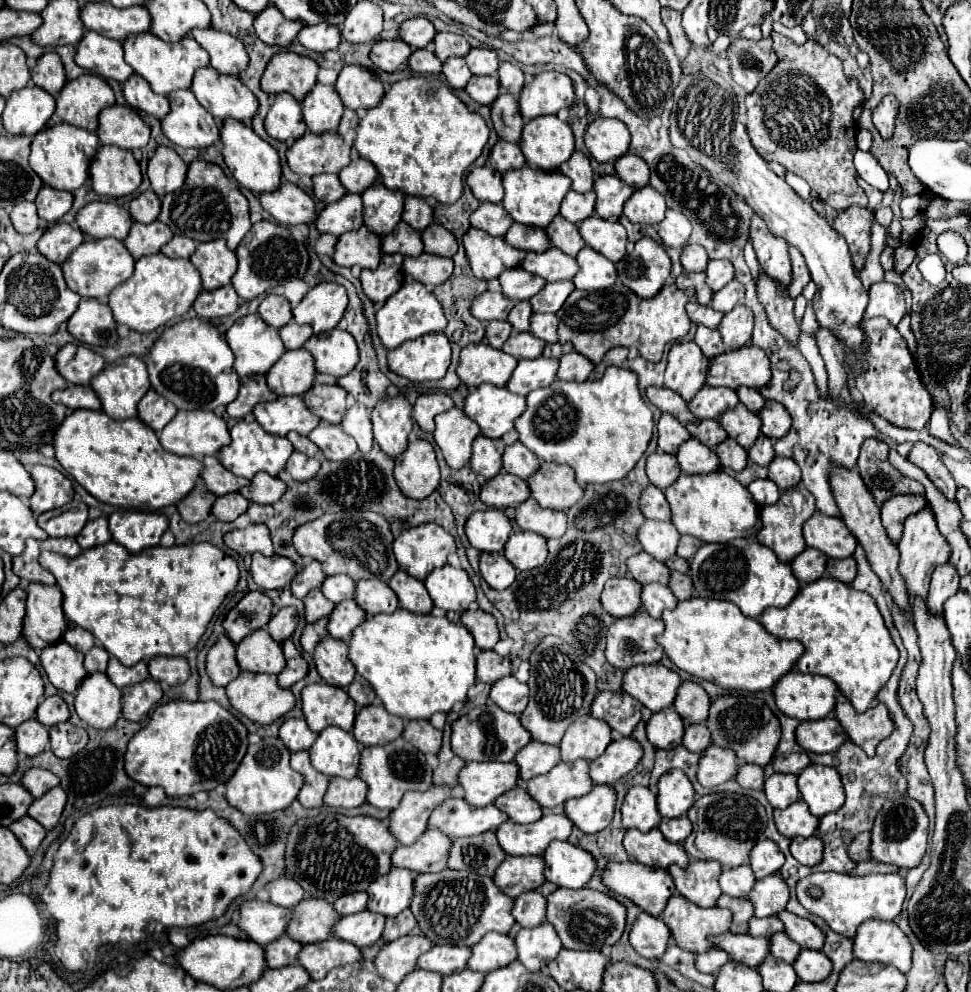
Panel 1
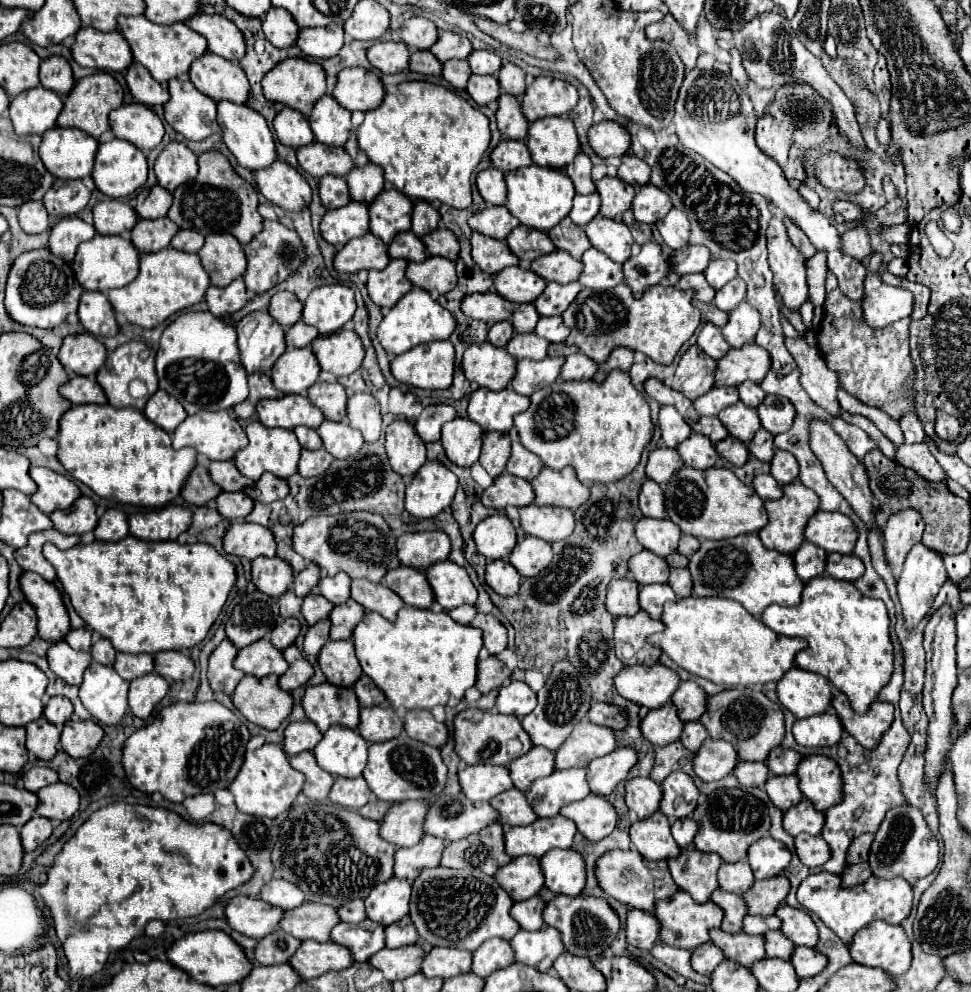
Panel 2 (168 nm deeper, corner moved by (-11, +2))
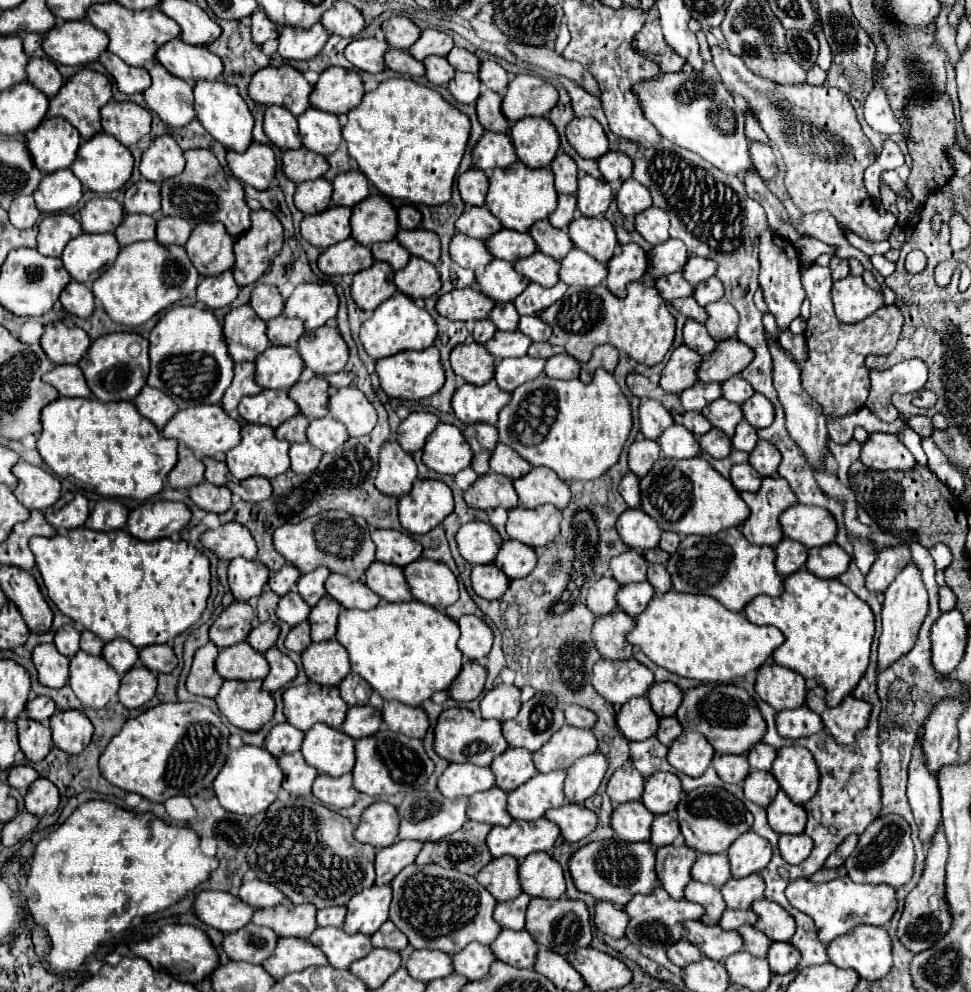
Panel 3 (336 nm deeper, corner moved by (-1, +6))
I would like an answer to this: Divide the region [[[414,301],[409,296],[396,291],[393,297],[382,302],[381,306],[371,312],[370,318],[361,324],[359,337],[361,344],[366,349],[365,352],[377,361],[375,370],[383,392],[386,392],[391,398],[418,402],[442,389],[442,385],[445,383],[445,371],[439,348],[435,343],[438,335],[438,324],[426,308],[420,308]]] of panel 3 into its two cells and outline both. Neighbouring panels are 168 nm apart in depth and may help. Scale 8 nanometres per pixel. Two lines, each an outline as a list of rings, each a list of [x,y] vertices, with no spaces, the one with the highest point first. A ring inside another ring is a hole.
[[[396,291],[393,297],[382,302],[381,306],[371,312],[370,318],[361,324],[361,344],[372,359],[381,361],[382,358],[393,357],[393,354],[406,350],[423,350],[436,346],[438,324],[426,308],[420,308],[414,301]]]
[[[437,346],[423,350],[406,350],[403,353],[393,354],[393,357],[382,358],[376,362],[375,370],[383,392],[391,398],[402,401],[423,400],[436,394],[445,383],[445,371]]]

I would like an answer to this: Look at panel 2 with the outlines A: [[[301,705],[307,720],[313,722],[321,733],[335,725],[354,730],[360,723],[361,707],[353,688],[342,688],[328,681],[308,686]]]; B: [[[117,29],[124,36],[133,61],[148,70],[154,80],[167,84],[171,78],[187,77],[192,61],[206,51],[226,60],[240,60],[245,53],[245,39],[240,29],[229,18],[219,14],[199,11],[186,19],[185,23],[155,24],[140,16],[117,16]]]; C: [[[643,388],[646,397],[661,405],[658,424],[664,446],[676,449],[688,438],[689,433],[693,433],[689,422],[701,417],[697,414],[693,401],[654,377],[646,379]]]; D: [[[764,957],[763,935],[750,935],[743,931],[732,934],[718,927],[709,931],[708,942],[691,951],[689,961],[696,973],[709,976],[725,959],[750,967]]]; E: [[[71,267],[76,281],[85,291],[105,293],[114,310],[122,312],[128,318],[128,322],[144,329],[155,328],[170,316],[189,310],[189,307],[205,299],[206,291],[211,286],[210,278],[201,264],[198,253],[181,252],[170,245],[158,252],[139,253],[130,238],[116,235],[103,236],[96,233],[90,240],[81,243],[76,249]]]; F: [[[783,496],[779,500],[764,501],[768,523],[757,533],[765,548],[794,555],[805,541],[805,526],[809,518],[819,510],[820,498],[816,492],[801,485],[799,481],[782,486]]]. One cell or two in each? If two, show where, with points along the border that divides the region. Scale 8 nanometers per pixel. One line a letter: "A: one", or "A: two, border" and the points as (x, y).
A: one
B: two, border (185, 24), (197, 31), (205, 39), (207, 50)
C: two, border (661, 406), (671, 405), (688, 422)
D: two, border (708, 941), (716, 946), (723, 954), (724, 959)
E: two, border (139, 253), (137, 274), (127, 283), (120, 287), (113, 287), (106, 294)
F: one

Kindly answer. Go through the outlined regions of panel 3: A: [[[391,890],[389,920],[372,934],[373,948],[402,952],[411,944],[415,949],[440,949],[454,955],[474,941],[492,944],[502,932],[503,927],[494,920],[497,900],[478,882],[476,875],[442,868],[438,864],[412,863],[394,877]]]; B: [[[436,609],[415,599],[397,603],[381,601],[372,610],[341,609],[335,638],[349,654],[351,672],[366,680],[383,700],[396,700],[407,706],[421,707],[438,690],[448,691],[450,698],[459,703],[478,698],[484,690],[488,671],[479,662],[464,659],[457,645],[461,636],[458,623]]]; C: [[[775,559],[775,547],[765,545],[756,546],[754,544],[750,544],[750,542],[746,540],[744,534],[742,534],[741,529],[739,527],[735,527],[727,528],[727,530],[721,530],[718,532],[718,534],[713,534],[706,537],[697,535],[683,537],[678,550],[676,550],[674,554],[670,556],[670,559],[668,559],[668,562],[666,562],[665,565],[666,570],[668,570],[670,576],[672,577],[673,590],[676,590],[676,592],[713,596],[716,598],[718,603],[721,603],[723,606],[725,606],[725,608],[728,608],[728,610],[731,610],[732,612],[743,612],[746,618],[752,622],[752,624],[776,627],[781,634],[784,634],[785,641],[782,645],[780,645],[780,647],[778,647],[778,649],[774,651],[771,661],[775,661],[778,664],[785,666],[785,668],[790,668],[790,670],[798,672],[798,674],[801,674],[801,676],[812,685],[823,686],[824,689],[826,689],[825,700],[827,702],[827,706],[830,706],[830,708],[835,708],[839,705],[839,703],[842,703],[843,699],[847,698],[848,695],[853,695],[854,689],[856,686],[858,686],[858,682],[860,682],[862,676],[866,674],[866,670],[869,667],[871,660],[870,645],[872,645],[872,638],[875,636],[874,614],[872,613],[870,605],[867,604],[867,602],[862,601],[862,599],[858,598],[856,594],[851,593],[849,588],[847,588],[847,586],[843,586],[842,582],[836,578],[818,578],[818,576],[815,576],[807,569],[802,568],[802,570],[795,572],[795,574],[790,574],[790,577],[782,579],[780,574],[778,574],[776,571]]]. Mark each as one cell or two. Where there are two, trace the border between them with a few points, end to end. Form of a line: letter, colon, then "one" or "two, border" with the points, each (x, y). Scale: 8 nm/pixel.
A: two, border (389, 918), (407, 938), (409, 943)
B: two, border (464, 659), (461, 669), (447, 688), (448, 690)
C: two, border (784, 579), (783, 592), (780, 596), (757, 595), (743, 608), (743, 611)

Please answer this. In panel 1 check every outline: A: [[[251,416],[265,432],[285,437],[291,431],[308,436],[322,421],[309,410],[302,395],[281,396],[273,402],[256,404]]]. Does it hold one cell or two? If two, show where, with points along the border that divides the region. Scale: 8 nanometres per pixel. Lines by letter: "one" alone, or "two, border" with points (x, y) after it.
A: one

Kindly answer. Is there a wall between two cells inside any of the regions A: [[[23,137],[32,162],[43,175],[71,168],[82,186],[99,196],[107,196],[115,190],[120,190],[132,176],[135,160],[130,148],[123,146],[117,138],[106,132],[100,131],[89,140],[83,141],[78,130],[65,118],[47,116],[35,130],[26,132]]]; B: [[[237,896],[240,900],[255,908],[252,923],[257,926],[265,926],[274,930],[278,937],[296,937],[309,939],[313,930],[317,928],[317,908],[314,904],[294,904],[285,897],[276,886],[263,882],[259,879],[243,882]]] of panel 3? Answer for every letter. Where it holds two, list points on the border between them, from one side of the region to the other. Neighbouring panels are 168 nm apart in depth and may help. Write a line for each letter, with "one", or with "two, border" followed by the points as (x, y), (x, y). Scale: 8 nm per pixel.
A: two, border (82, 140), (78, 145), (71, 167)
B: two, border (284, 896), (276, 905), (255, 909)

